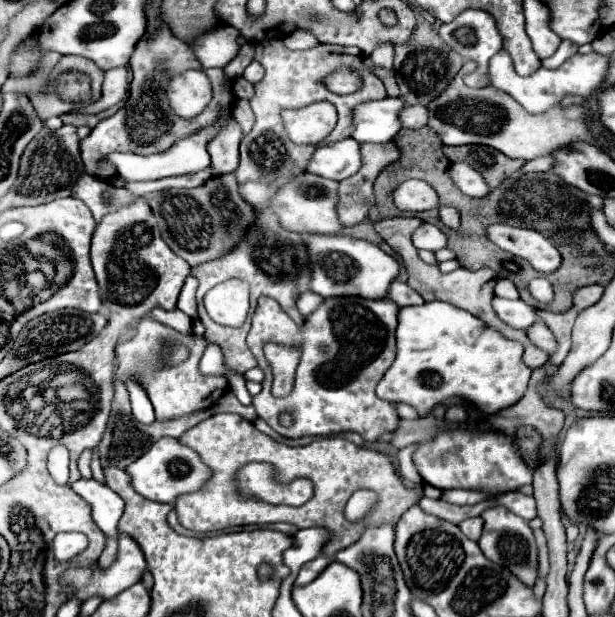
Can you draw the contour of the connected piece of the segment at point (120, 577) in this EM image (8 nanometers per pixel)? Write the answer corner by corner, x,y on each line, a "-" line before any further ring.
122,536
118,540
118,560
108,568
108,570
100,570
98,564
92,564
88,568
70,568
66,574
64,574
64,584
70,586
66,588
68,592
68,598
80,598
80,600
88,600
90,596
94,594
100,594
102,598
114,598
116,594
120,594
122,590
130,588
132,584
140,582
142,578
142,572
146,568
146,560
142,556
142,550
138,546
138,542
134,542
134,538
130,536

